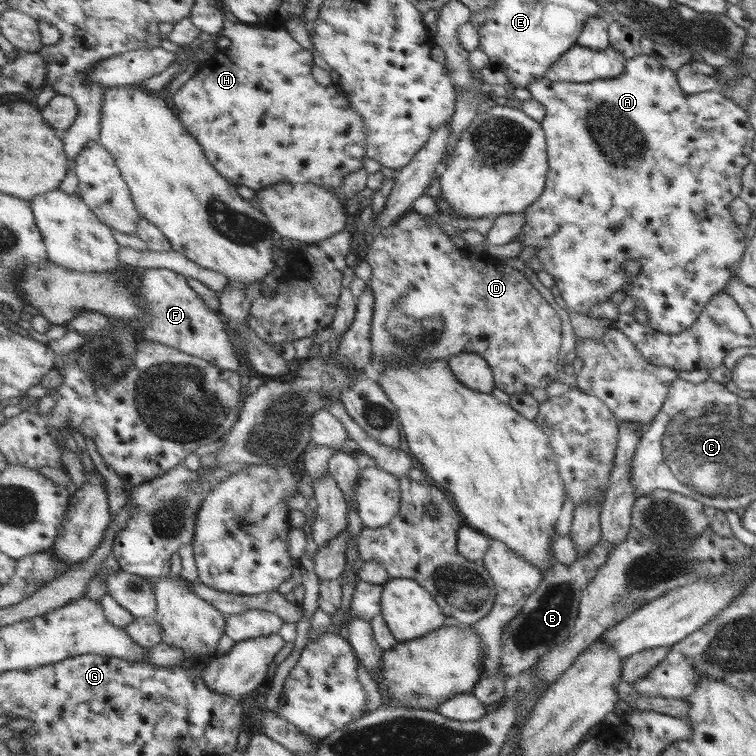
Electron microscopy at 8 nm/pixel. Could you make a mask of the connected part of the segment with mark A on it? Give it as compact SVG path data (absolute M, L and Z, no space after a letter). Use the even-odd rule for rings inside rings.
M640 55L629 59L627 70L617 78L593 82L555 82L550 78L534 80L527 88L535 100L546 106L546 117L541 124L548 142L550 172L547 173L546 189L542 196L525 210L526 223L518 236L523 246L536 248L536 257L543 264L543 270L553 276L564 302L579 314L589 314L595 304L614 300L617 297L634 296L646 310L648 325L665 334L677 335L690 328L711 298L724 291L735 270L739 268L745 248L743 228L733 222L729 212L730 202L741 192L740 176L743 167L749 163L748 154L754 133L749 125L746 112L727 99L719 90L686 94L678 86L677 76L653 56ZM636 260L643 270L634 281L625 278L625 262Z

